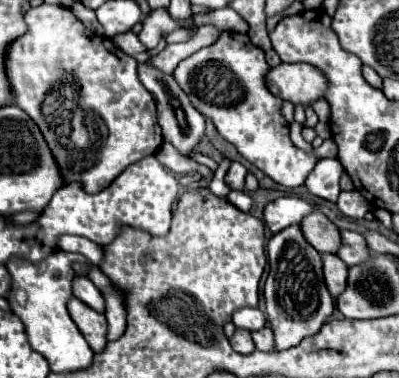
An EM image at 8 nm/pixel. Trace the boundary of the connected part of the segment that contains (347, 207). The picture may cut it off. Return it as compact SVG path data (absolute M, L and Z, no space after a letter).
M352 190L352 192L342 192L340 194L338 208L340 208L340 212L344 216L354 218L354 220L360 220L370 210L370 204L358 194L358 190Z

